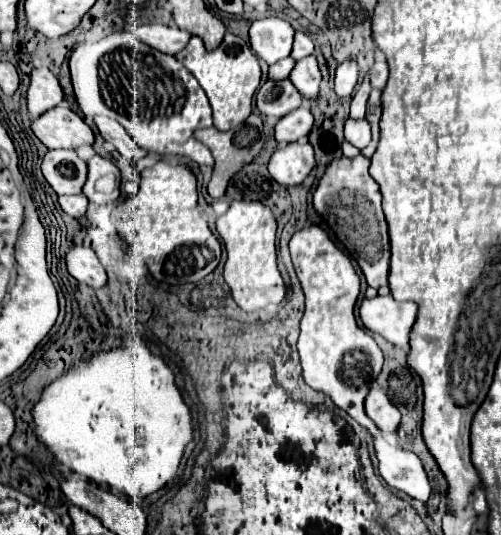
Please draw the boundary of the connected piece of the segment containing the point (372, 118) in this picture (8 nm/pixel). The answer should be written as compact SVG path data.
M372 89L368 107L366 107L366 121L372 127L372 141L378 141L378 121L380 121L380 91Z

